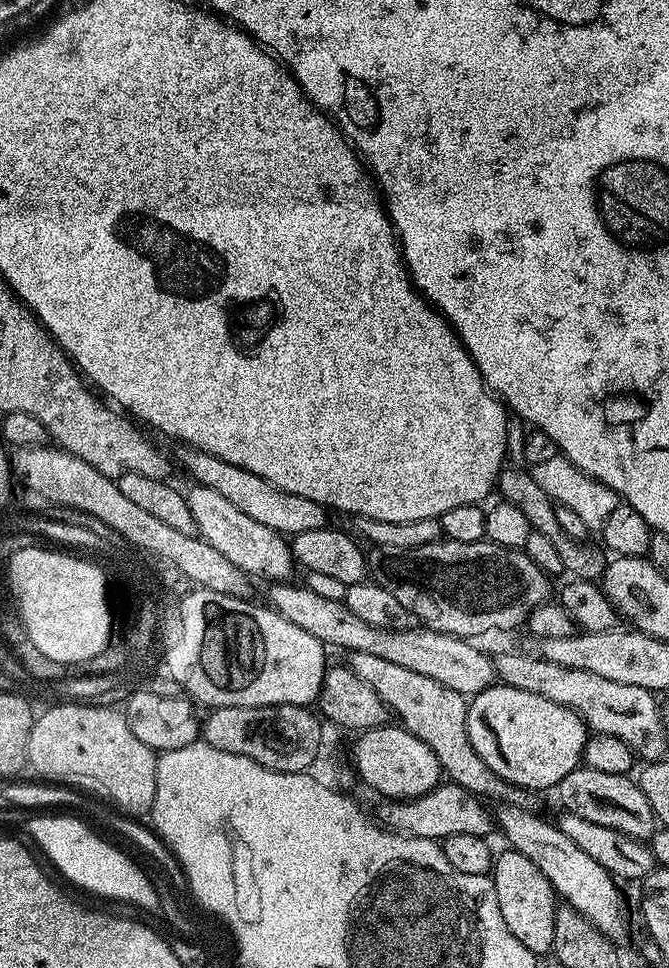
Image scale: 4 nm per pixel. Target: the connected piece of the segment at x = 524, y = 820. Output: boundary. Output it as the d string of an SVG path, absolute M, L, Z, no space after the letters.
M501 803L495 809L494 824L508 839L507 847L518 854L526 854L556 891L557 897L567 907L586 917L604 936L620 942L628 932L628 904L620 893L621 885L586 850L578 850L562 830L551 820L543 820L533 810L522 810L522 806Z

